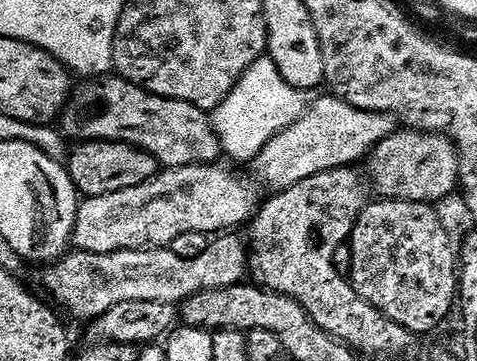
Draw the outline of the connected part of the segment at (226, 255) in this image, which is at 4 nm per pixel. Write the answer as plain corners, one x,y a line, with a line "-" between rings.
221,233
216,236
205,248
202,249
198,255
193,255
190,259
184,259
181,255
176,255
173,249
166,249
163,247
150,247
143,250
119,250
115,253
109,254
87,254
85,252
72,252
67,256
64,256
57,264
50,266
46,271
48,271
44,277
43,281
45,283
46,289
53,295
54,299
61,305
65,305
68,311
77,319
83,320
83,323
89,323
102,316
103,313
107,313
108,309
113,309
116,305
127,304
129,301
159,301
160,303
172,303
174,305
180,305
185,300
189,299
195,294
203,293
207,290
221,290
227,289
228,287
235,286
237,284
244,284
247,277
250,274
251,268
249,266
249,256
251,254
250,248
247,246
246,240
241,239
237,233

